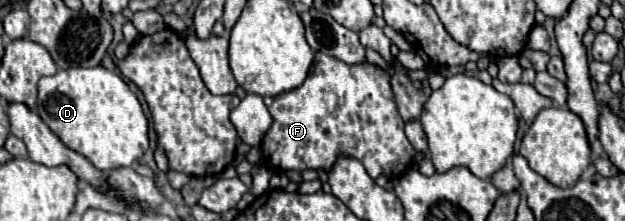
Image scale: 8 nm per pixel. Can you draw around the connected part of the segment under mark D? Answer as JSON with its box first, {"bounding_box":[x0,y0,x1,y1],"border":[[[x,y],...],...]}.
{"bounding_box":[38,66,148,172],"border":[[[104,66],[96,68],[66,68],[58,70],[54,76],[42,76],[38,86],[38,116],[48,124],[48,128],[74,152],[86,156],[98,170],[108,172],[114,168],[128,168],[138,162],[148,150],[148,120],[136,94],[128,84]]]}

